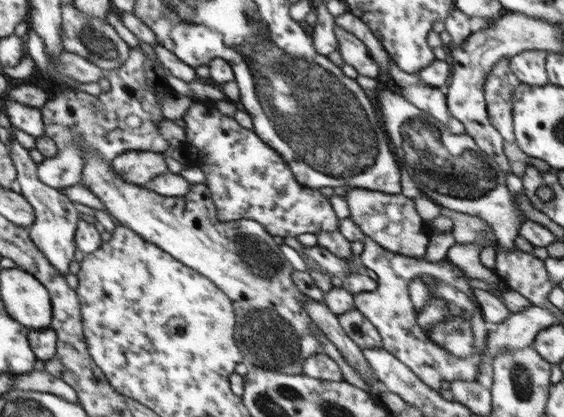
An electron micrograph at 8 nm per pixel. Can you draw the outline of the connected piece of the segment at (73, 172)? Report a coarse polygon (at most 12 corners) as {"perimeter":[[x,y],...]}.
{"perimeter":[[141,47],[99,97],[60,86],[40,108],[57,153],[41,183],[82,181],[82,153],[170,151],[173,89]]}

